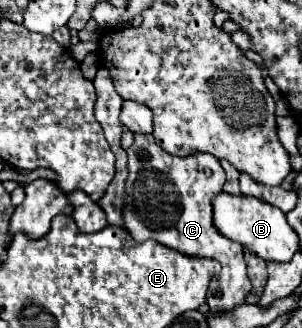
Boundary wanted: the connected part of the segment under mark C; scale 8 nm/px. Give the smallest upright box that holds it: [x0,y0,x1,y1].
[125,134,251,312]

